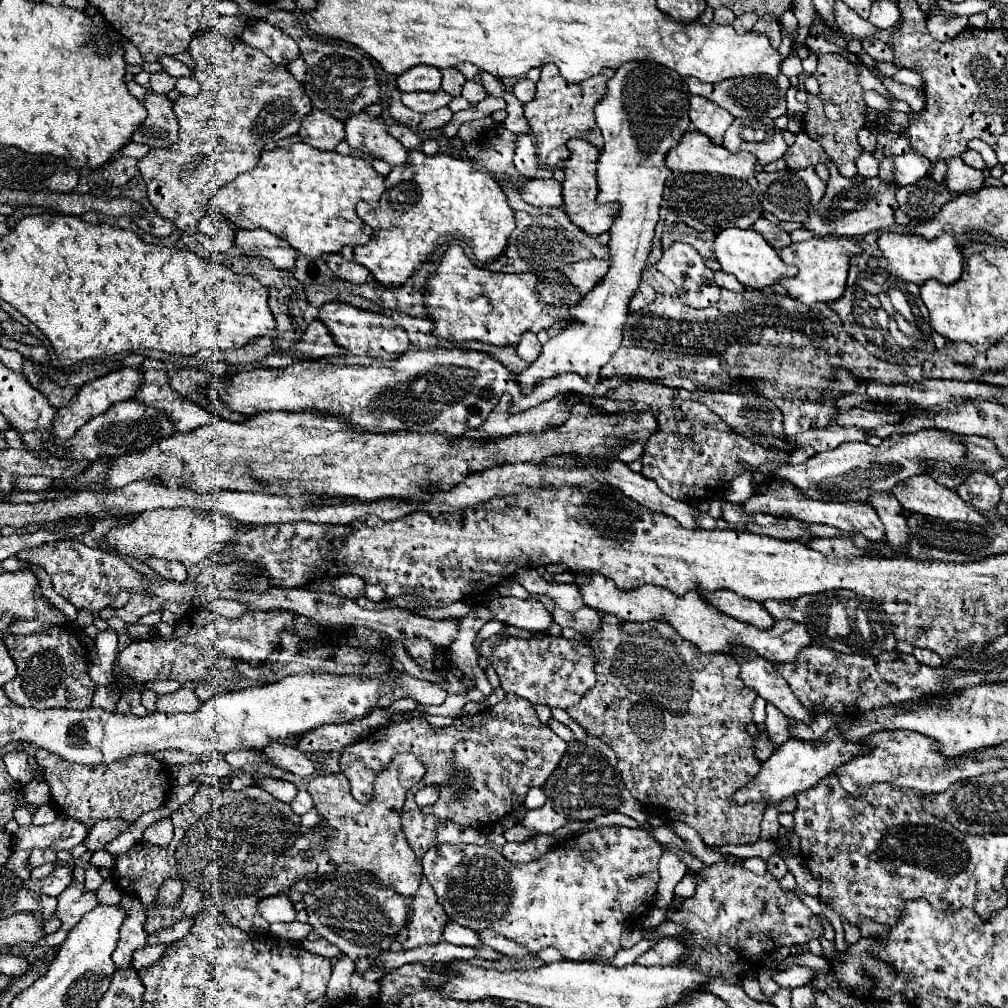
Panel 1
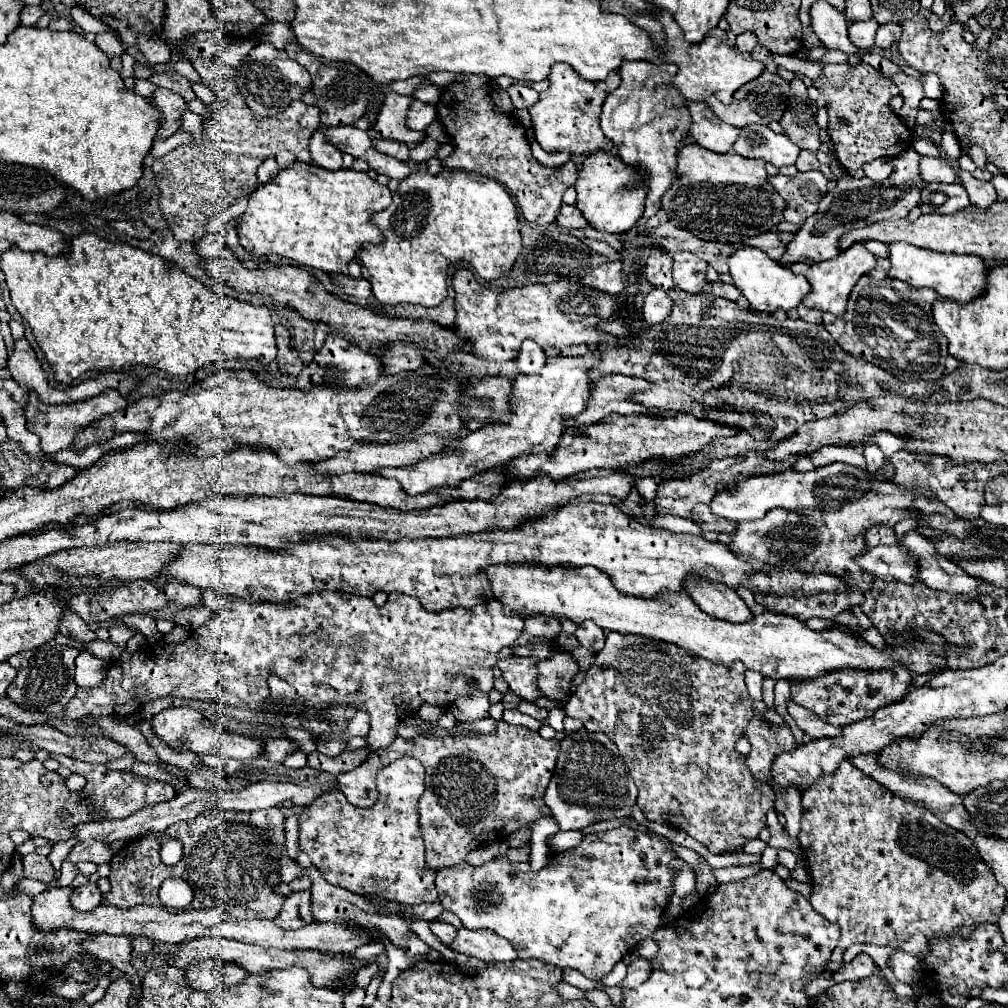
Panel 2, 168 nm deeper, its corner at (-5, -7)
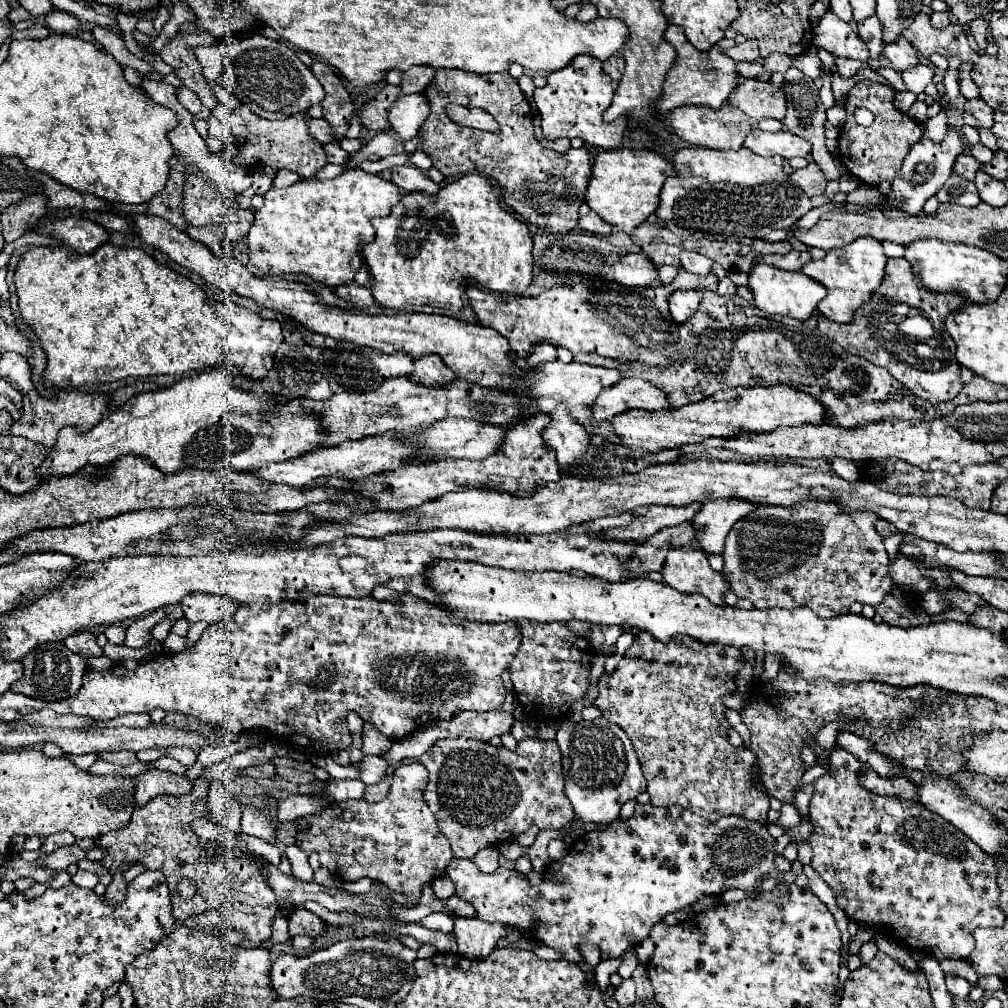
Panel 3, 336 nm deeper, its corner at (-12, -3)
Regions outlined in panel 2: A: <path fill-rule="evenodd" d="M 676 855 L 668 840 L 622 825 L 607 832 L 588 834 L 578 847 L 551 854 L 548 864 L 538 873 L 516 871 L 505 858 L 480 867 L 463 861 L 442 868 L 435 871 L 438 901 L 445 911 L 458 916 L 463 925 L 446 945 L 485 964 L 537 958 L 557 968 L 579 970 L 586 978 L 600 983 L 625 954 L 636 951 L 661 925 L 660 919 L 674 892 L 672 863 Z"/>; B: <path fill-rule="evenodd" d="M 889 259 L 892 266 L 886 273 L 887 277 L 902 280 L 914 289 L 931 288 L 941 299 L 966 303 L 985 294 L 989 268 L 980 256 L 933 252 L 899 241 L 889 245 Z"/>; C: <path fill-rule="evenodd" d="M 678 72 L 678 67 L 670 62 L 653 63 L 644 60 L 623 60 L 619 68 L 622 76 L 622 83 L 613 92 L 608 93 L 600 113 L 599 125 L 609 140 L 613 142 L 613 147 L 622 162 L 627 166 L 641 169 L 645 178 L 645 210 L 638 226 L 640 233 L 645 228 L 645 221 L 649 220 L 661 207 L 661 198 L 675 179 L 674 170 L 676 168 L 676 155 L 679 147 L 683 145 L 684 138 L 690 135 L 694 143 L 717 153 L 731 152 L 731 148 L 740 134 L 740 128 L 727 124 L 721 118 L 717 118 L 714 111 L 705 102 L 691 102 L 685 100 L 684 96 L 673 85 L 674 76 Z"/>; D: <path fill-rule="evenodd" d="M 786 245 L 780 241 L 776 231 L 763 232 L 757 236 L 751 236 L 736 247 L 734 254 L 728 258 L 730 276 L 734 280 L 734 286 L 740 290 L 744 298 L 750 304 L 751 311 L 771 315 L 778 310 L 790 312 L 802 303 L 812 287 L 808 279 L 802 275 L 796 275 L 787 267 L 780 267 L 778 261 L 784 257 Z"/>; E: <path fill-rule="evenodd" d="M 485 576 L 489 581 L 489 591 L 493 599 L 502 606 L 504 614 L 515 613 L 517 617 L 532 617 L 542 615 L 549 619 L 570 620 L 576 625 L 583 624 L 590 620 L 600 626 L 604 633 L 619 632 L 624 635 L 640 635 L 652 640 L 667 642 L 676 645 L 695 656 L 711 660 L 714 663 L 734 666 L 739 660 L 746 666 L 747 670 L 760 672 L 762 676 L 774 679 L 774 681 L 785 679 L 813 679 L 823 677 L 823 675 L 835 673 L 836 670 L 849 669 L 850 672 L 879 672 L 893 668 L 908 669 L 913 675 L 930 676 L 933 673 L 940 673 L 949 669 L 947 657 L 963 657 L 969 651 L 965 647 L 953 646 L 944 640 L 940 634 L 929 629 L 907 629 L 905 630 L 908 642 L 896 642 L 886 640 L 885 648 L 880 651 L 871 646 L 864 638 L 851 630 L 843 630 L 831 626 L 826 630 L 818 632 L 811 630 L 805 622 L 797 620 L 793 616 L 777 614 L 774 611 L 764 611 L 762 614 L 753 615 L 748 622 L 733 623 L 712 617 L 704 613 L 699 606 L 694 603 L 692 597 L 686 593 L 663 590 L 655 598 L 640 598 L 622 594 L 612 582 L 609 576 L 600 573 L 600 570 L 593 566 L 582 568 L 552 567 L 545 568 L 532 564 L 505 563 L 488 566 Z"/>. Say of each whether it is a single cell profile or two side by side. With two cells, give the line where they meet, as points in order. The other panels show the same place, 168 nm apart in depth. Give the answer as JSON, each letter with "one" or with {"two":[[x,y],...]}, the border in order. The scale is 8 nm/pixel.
{"A":{"two":[[463,927],[470,929],[484,928],[495,931],[509,943],[518,958]]},"B":"one","C":{"two":[[687,101],[685,106],[690,116],[690,124],[687,129],[689,134]]},"D":{"two":[[741,246],[751,246],[760,249],[777,261]]},"E":"one"}

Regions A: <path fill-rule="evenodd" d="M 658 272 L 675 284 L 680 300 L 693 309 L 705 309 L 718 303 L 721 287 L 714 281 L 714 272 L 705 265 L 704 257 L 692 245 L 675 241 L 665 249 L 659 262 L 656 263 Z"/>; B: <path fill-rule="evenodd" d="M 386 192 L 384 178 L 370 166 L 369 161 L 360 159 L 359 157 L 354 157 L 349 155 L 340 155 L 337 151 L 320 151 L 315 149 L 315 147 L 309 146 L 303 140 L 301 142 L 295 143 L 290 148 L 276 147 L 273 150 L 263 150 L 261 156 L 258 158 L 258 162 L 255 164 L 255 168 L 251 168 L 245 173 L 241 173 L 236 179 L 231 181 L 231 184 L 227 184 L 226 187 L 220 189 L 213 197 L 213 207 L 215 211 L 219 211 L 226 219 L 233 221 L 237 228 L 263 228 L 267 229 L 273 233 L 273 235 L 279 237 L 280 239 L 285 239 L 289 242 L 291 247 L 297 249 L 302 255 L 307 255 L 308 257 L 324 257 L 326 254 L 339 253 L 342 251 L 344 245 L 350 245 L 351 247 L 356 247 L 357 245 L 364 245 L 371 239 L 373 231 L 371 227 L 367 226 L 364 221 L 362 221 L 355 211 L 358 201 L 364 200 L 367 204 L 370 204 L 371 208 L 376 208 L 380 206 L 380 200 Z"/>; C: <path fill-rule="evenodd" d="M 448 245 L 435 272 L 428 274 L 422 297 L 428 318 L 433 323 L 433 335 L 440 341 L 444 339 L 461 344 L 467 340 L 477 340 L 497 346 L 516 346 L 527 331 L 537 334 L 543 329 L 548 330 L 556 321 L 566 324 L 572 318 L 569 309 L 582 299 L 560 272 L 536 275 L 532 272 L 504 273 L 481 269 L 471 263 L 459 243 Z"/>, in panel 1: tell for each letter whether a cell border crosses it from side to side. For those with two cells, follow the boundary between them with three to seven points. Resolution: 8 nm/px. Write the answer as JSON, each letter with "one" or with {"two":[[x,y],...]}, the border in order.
{"A":"one","B":"one","C":"one"}

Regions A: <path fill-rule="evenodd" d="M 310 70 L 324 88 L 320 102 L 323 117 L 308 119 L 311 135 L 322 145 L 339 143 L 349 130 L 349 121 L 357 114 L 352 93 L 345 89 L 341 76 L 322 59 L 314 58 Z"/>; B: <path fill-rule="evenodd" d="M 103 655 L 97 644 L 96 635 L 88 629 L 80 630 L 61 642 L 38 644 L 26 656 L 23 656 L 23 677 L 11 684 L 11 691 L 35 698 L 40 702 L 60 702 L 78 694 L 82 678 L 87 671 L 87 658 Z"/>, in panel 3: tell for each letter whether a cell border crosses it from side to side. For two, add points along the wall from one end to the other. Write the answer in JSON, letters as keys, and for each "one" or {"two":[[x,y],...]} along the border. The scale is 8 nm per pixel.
{"A":{"two":[[323,117],[333,132],[340,138]]},"B":{"two":[[64,641],[71,650],[82,653],[87,657]]}}

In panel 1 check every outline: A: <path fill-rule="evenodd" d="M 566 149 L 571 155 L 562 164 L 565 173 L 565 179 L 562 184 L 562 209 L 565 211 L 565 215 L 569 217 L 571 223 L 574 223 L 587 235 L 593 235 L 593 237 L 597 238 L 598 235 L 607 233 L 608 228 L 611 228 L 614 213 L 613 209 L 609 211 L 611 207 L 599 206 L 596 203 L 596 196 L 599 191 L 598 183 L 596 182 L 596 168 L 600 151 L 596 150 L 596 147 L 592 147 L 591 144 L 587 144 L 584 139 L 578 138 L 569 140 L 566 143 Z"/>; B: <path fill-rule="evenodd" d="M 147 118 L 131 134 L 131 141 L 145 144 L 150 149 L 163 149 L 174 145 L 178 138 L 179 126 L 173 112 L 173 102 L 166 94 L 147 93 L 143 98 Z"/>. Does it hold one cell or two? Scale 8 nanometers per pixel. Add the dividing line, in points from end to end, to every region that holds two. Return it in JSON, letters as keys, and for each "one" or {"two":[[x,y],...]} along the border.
{"A":"one","B":"one"}

